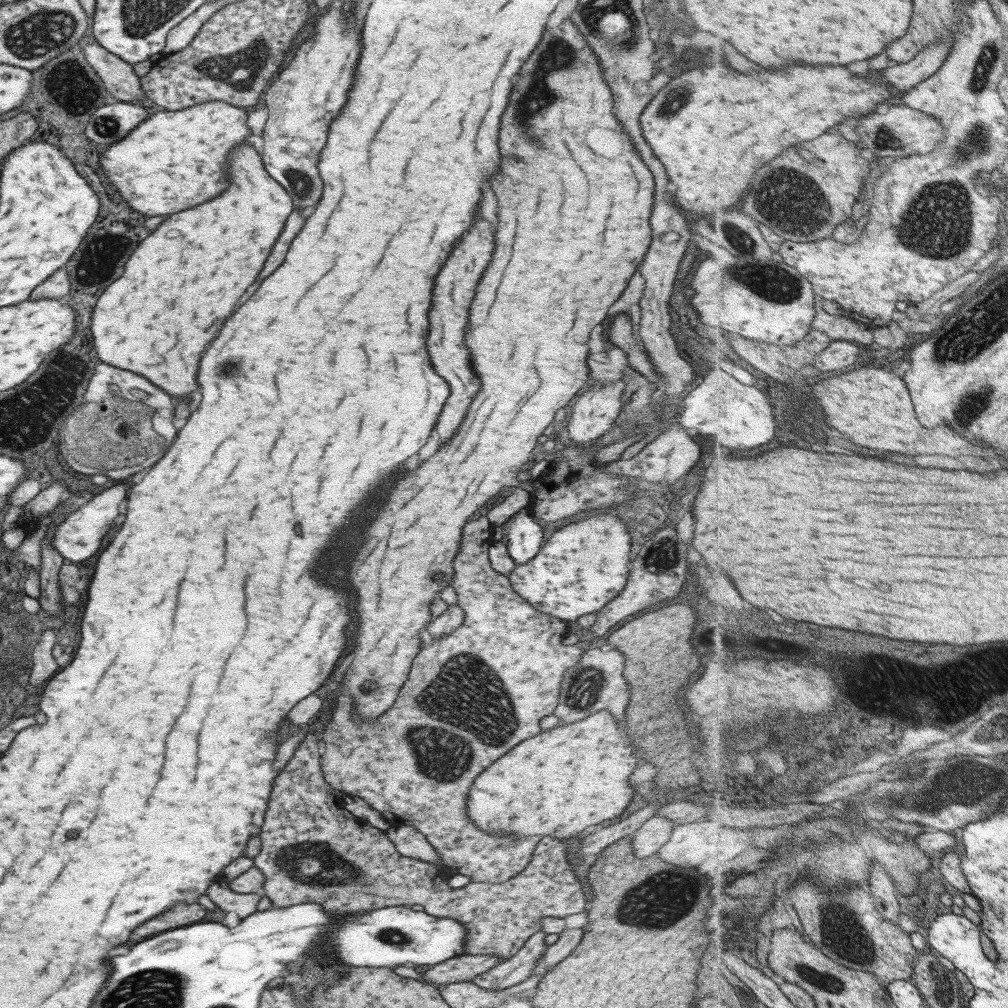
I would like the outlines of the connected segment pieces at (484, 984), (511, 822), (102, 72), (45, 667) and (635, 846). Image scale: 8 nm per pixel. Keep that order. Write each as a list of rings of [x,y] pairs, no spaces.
[[[544,930],[533,933],[511,958],[499,962],[483,974],[478,974],[471,982],[487,991],[503,991],[523,982],[532,974],[538,958],[545,952],[547,946],[543,944],[543,938],[546,935]]]
[[[597,712],[579,722],[567,726],[556,725],[551,730],[527,738],[525,742],[516,744],[502,754],[497,762],[491,762],[469,788],[464,806],[465,814],[479,831],[495,837],[519,839],[539,836],[570,839],[623,812],[633,794],[628,778],[635,764],[637,760],[633,756],[633,746],[629,744],[621,728],[617,728],[611,714]]]
[[[81,40],[79,43],[85,60],[101,80],[105,91],[116,101],[147,100],[141,91],[139,78],[126,60],[117,58],[97,43],[87,44]]]
[[[49,629],[41,633],[38,643],[33,643],[30,651],[31,667],[29,668],[28,680],[29,685],[37,687],[56,672],[57,663],[51,655],[51,648],[55,642],[55,636]]]
[[[652,815],[632,835],[632,852],[635,857],[643,858],[656,854],[665,845],[674,829],[673,820]]]

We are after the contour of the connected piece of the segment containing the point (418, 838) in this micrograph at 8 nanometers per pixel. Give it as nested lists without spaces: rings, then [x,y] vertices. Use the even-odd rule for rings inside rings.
[[[401,825],[398,827],[387,827],[385,834],[387,840],[393,844],[395,850],[403,856],[416,858],[417,860],[431,863],[432,865],[442,864],[437,853],[423,837],[417,832],[414,826]]]

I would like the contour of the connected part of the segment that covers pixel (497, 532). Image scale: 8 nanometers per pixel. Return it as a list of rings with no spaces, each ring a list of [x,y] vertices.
[[[528,506],[521,507],[504,523],[492,527],[492,538],[498,541],[505,536],[505,546],[514,566],[527,564],[537,554],[543,540],[543,532]]]

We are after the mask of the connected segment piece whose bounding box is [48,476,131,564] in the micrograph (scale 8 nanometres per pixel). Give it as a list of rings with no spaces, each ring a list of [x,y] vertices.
[[[129,476],[121,482],[111,485],[100,493],[93,495],[88,502],[69,513],[58,525],[55,525],[48,542],[54,548],[55,553],[59,553],[61,557],[67,558],[73,564],[82,562],[92,556],[99,548],[99,541],[109,528],[110,522],[119,514],[117,508],[121,504],[121,500],[126,498],[125,491],[130,487],[130,484]]]

